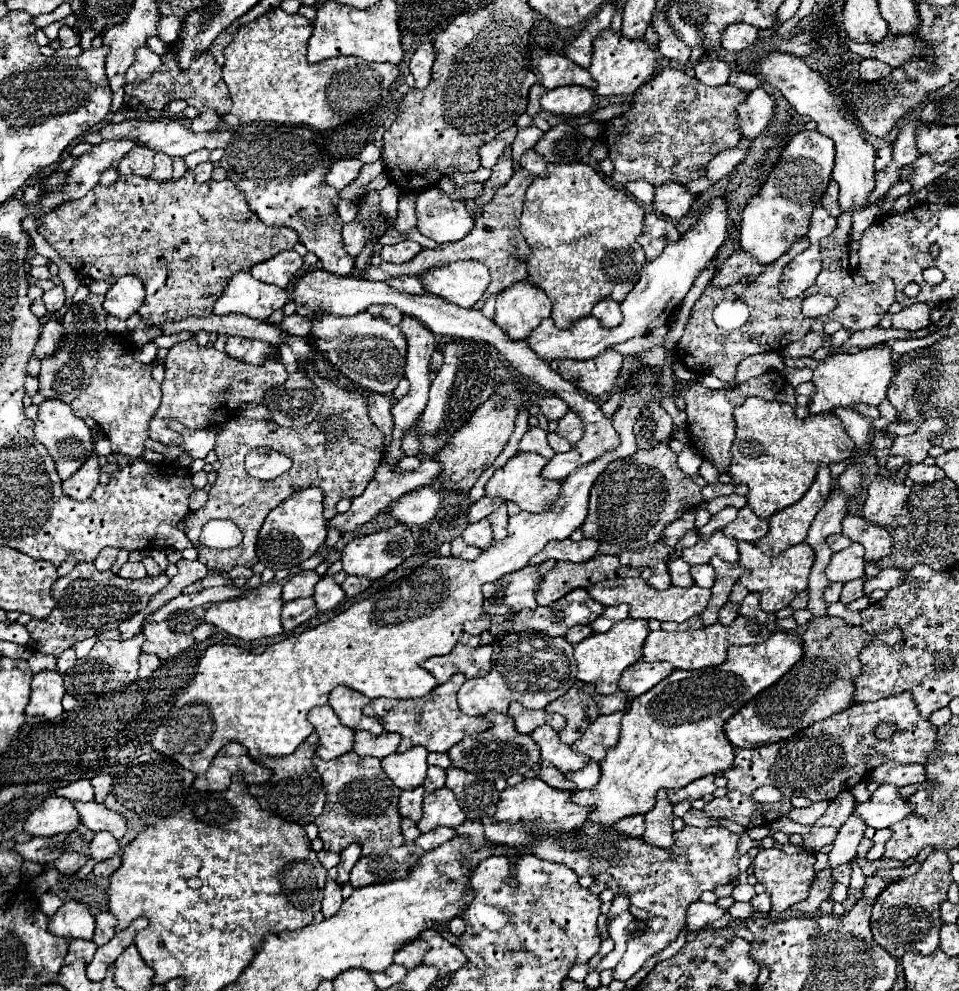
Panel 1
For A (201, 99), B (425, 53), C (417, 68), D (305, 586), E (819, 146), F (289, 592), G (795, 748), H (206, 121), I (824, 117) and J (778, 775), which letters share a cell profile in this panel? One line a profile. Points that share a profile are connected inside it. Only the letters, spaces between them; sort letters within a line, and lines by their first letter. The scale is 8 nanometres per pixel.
A
B C
D F
E
G J
H
I

